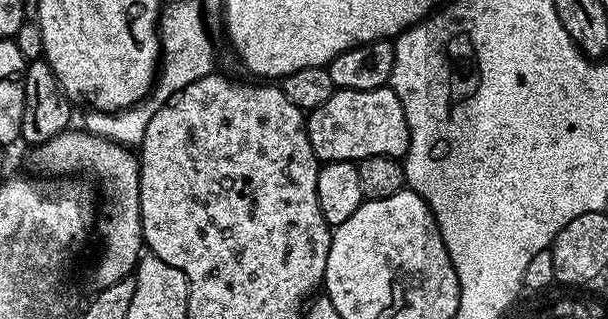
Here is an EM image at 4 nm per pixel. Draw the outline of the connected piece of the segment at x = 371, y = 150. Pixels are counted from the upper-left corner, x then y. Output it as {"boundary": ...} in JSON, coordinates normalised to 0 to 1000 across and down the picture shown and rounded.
{"boundary":[[[635,266],[623,279],[559,279],[549,282],[544,304],[538,304],[538,317],[531,317],[531,329],[525,329],[525,342],[507,351],[505,382],[502,392],[508,439],[512,442],[512,467],[521,486],[523,502],[543,511],[544,505],[571,505],[572,511],[592,505],[604,492],[643,492],[645,498],[660,498],[673,473],[673,395],[669,392],[669,367],[663,354],[663,329],[656,317],[656,304],[646,288],[645,270]]]}

